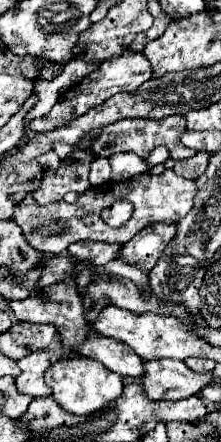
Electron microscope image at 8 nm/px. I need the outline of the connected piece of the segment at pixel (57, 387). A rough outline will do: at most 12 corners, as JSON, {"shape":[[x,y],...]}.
{"shape":[[85,356],[59,360],[45,384],[63,410],[97,412],[123,376]]}

